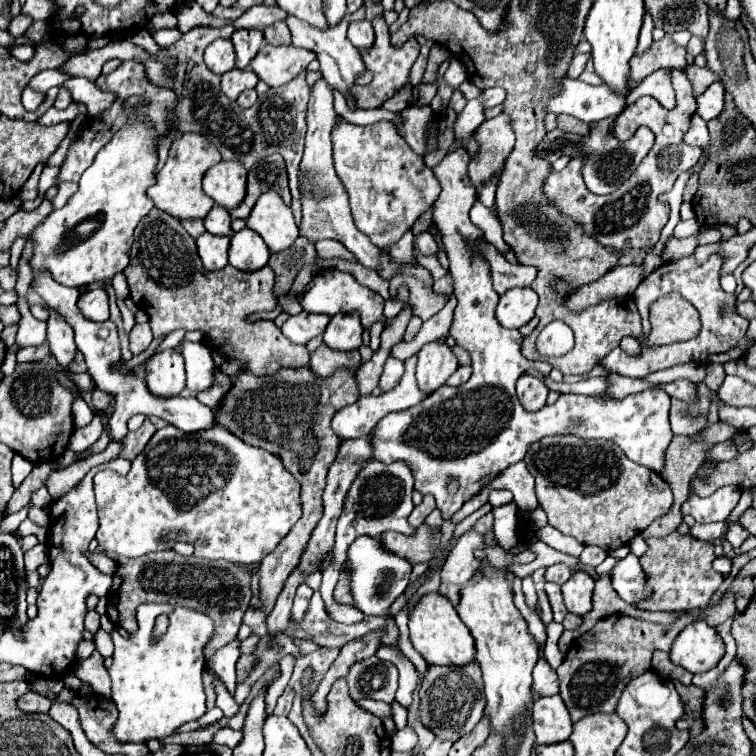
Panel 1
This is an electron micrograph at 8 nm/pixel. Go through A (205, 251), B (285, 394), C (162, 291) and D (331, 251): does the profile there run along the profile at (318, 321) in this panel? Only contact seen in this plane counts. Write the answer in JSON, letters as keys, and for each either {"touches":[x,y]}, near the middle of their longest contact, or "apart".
{"A":"apart","B":"apart","C":{"touches":[288,338]},"D":"apart"}

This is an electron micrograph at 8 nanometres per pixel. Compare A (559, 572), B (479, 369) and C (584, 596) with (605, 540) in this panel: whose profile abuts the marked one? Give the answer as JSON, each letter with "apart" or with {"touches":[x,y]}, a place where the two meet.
{"A":"apart","B":{"touches":[595,438]},"C":"apart"}

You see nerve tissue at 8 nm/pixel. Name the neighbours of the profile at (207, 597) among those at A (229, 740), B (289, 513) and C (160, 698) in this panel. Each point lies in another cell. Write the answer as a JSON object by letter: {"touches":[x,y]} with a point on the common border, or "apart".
{"A":"apart","B":{"touches":[136,556]},"C":{"touches":[206,644]}}

